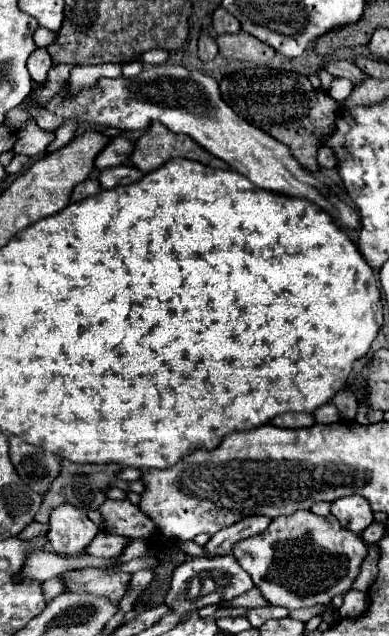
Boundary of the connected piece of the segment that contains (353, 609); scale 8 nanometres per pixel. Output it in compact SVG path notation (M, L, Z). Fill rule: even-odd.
M348 591L344 595L344 601L338 609L340 617L356 617L368 607L368 593L362 591Z

